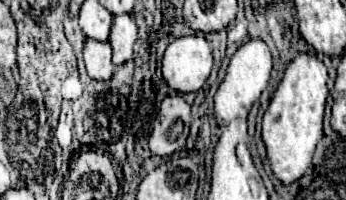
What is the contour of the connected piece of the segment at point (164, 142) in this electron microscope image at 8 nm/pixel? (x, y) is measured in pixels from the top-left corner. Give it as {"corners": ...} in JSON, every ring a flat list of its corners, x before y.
{"corners":[[182,95,166,97,160,105,152,135,150,135,150,151,154,155,172,155,186,145,186,137,190,131,192,111]]}

